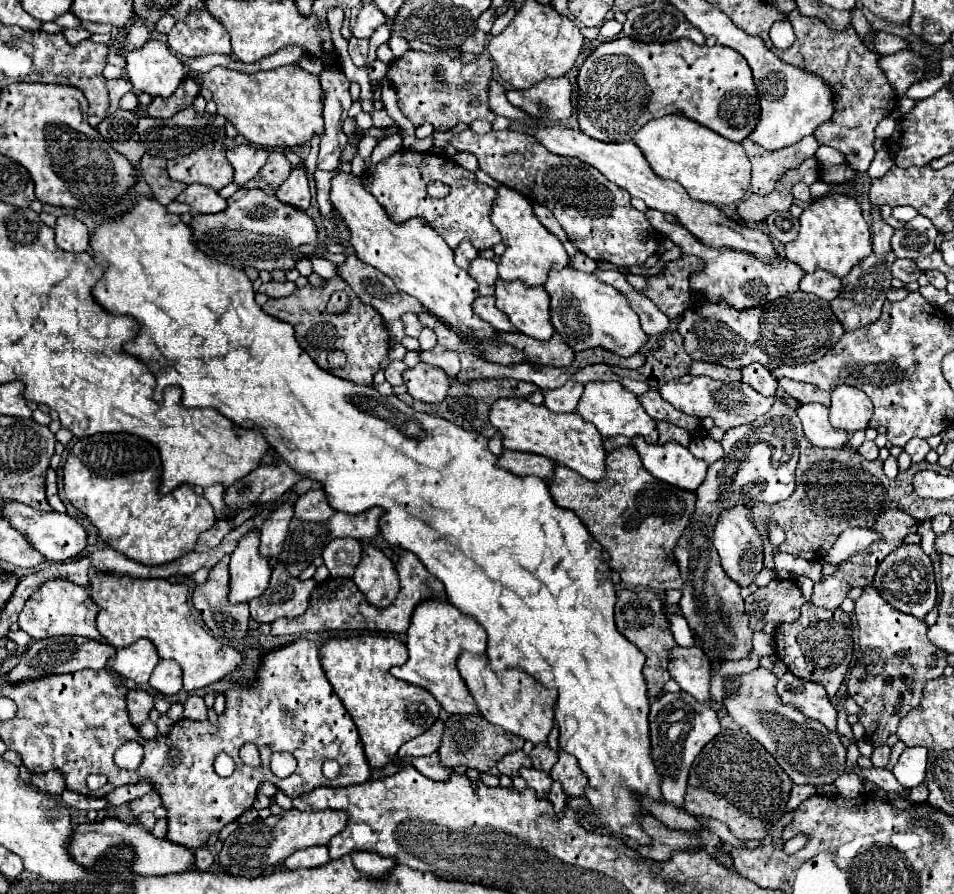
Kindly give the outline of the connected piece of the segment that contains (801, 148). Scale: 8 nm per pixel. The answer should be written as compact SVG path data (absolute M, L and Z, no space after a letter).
M811 134L803 138L801 142L787 146L783 150L765 150L759 144L753 144L751 140L741 142L751 164L753 164L753 176L751 176L751 188L755 194L769 194L773 192L773 184L791 168L797 168L801 162L811 158L817 148L821 146L817 138Z

